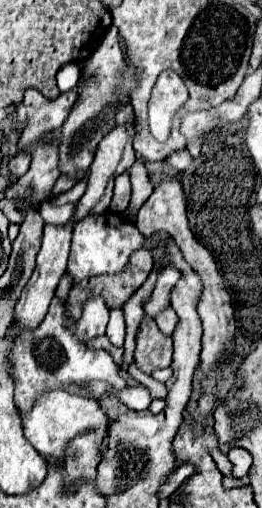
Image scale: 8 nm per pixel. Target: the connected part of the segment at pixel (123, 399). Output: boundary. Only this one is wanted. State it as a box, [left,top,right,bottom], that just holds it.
[112,385,152,411]

